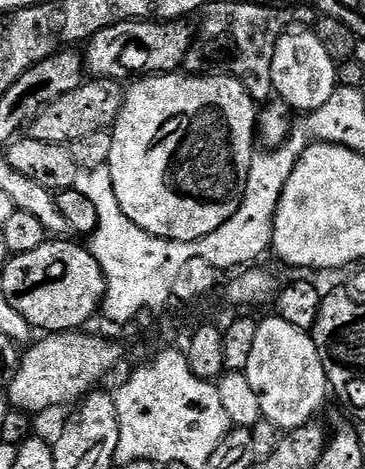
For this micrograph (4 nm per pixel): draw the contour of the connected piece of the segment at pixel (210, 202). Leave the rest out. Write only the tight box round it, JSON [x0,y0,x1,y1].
[107,71,257,242]

